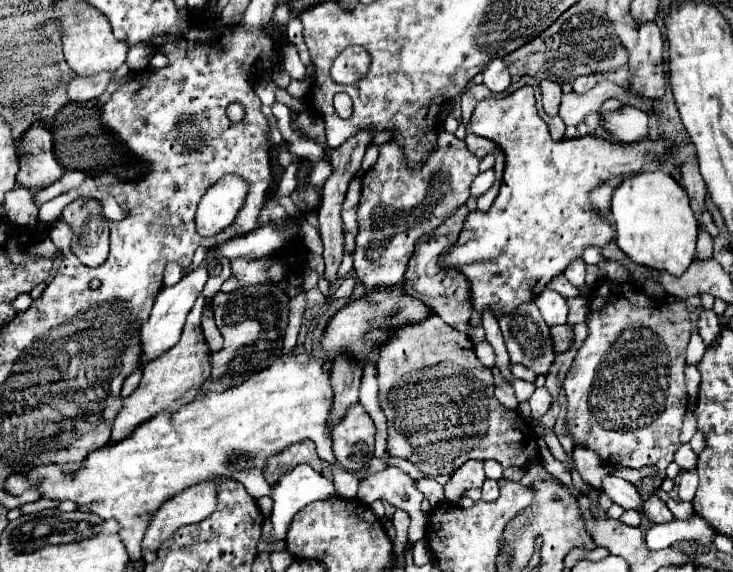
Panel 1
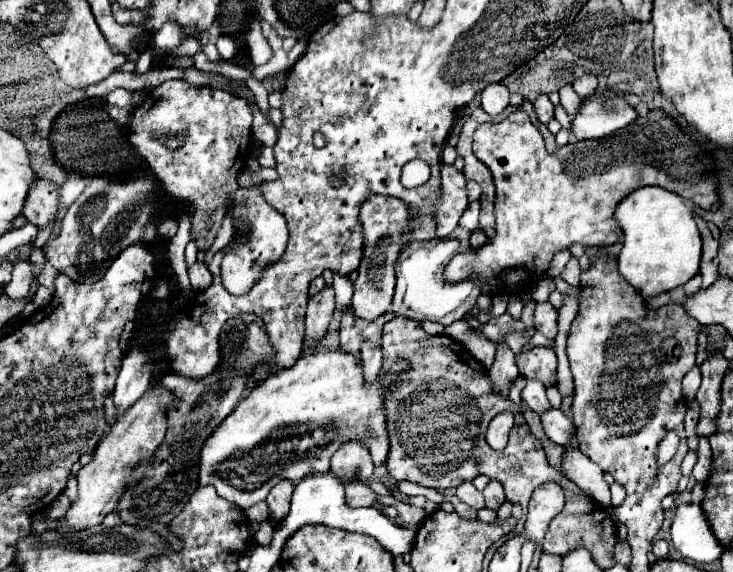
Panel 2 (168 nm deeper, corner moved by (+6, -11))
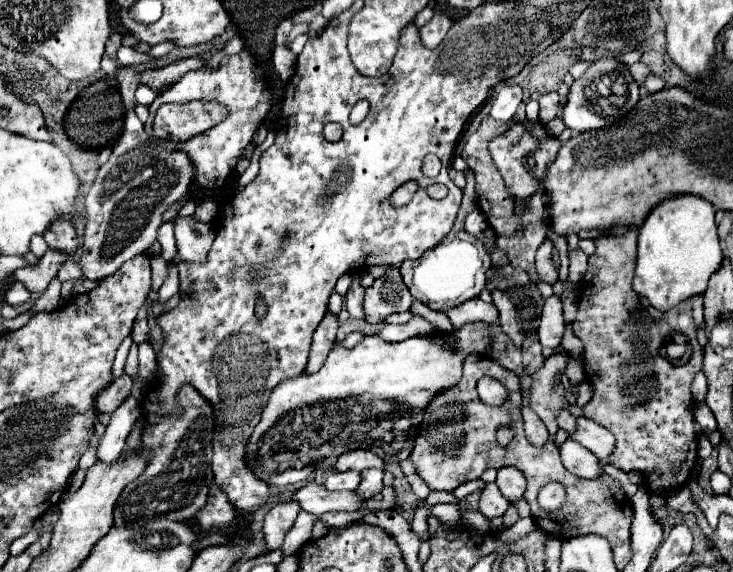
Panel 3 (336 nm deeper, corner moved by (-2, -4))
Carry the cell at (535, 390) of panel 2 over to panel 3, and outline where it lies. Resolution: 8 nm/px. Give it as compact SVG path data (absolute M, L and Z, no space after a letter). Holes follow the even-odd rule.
M561 410L559 416L557 416L557 422L559 422L559 428L563 428L567 434L573 434L575 432L577 418L569 410Z

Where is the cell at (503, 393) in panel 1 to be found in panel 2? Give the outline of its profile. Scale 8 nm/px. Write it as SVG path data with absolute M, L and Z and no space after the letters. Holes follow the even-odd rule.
M503 343L497 345L497 353L495 353L495 361L493 365L487 369L487 375L491 379L491 385L493 385L493 391L497 395L503 395L507 397L513 383L517 381L519 377L519 371L517 371L517 363L515 363L515 355L513 351L509 351L509 347L505 347Z

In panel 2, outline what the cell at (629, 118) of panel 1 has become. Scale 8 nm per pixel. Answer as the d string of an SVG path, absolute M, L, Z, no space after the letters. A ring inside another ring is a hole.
M605 91L605 97L591 95L583 99L583 107L575 115L571 131L577 139L603 139L625 129L629 123L633 123L633 119L637 119L635 109L625 103L621 95Z

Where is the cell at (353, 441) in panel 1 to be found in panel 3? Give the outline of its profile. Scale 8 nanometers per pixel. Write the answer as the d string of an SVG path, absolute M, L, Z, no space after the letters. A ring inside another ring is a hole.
M347 450L343 452L337 462L335 462L335 470L337 472L347 472L347 470L365 470L365 468L383 468L383 460L373 454L371 450Z

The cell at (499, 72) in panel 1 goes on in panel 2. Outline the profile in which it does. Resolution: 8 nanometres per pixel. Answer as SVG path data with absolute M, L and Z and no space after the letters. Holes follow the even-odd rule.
M503 83L487 85L487 87L481 91L481 107L483 107L487 113L497 115L497 113L501 113L507 105L509 105L509 89L507 89Z

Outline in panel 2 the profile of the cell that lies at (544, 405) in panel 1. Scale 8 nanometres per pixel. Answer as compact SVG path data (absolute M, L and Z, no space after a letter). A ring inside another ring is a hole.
M551 407L549 411L543 411L539 417L541 417L541 425L543 425L547 437L557 445L565 445L569 435L573 433L571 421L555 407Z

